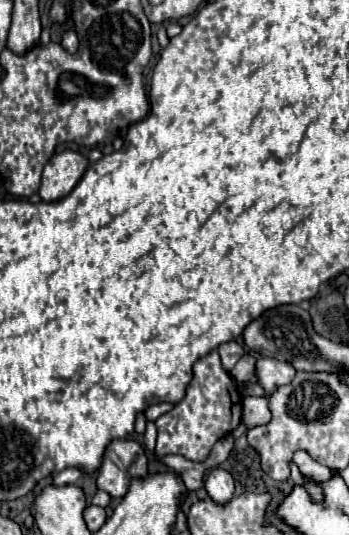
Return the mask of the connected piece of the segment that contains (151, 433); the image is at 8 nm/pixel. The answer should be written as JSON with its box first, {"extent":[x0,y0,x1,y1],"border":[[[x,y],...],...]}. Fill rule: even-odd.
{"extent":[143,421,157,453],"border":[[[148,421],[146,425],[146,430],[143,434],[143,443],[146,449],[154,453],[154,448],[156,445],[157,429],[154,422]]]}

